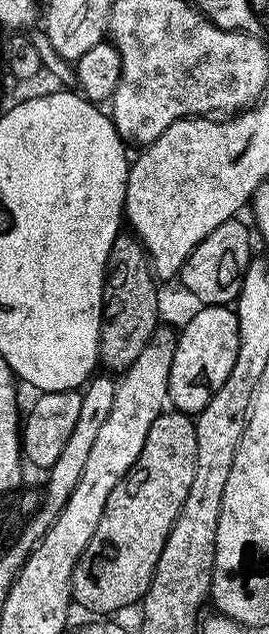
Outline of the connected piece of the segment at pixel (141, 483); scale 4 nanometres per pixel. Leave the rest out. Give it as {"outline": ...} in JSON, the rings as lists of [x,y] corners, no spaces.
{"outline":[[[165,411],[160,414],[158,419],[154,419],[154,427],[150,427],[150,431],[146,435],[146,443],[142,443],[142,455],[138,455],[134,467],[120,480],[118,487],[114,487],[114,491],[110,491],[110,499],[106,499],[106,507],[102,511],[102,519],[94,531],[94,536],[90,538],[90,543],[86,543],[86,551],[82,551],[82,555],[74,567],[72,599],[77,606],[81,605],[82,608],[89,609],[92,615],[116,615],[119,609],[128,609],[135,601],[137,604],[143,598],[152,582],[154,567],[158,567],[158,555],[162,555],[162,547],[166,547],[166,539],[174,527],[174,519],[178,519],[178,511],[182,507],[182,503],[186,503],[186,495],[190,495],[190,486],[194,479],[194,462],[197,460],[198,435],[196,434],[196,422],[189,414],[179,411]]]}

